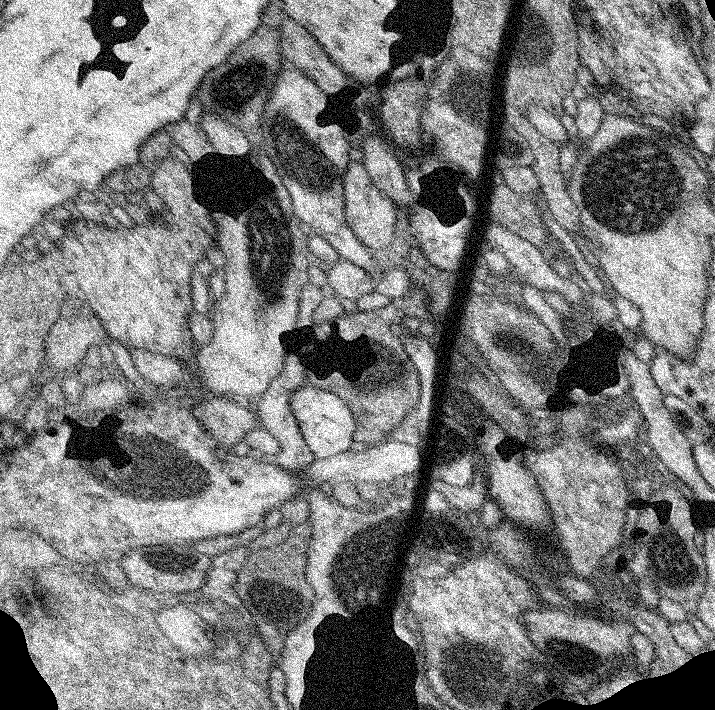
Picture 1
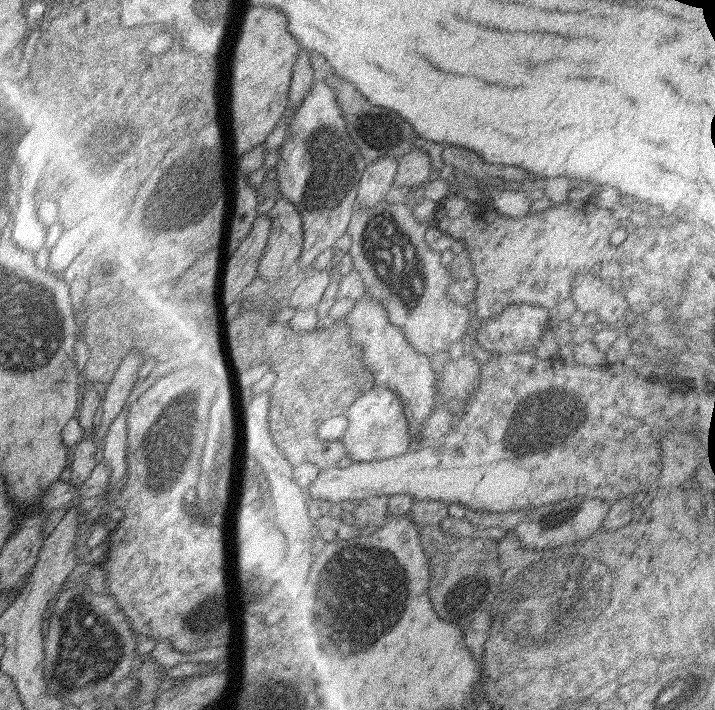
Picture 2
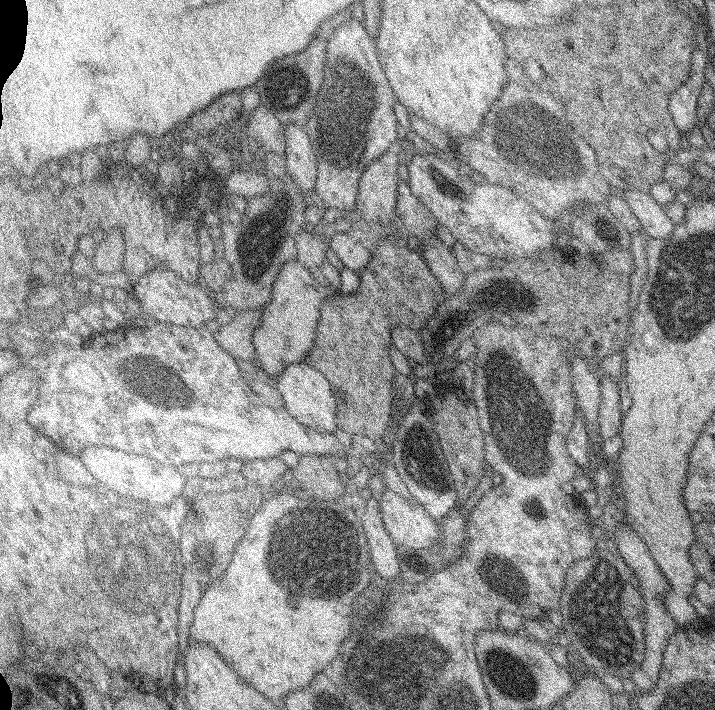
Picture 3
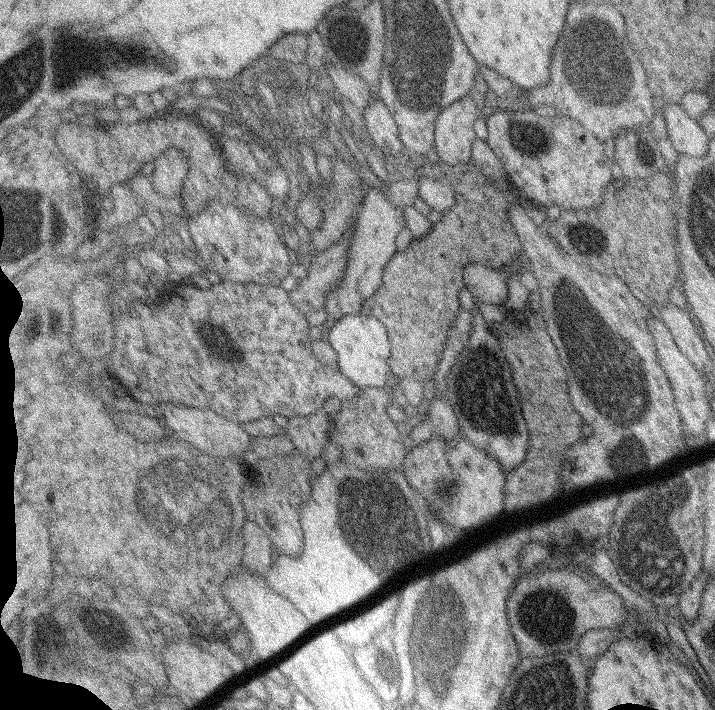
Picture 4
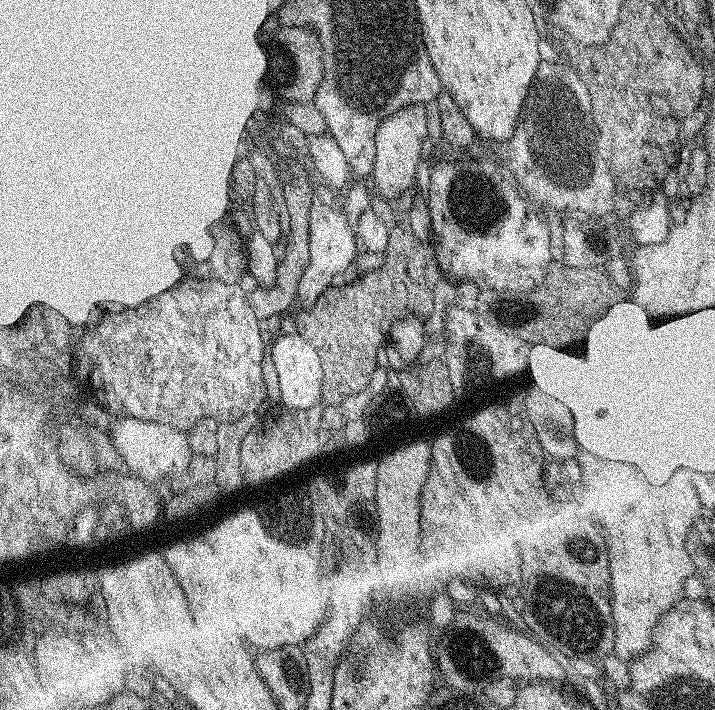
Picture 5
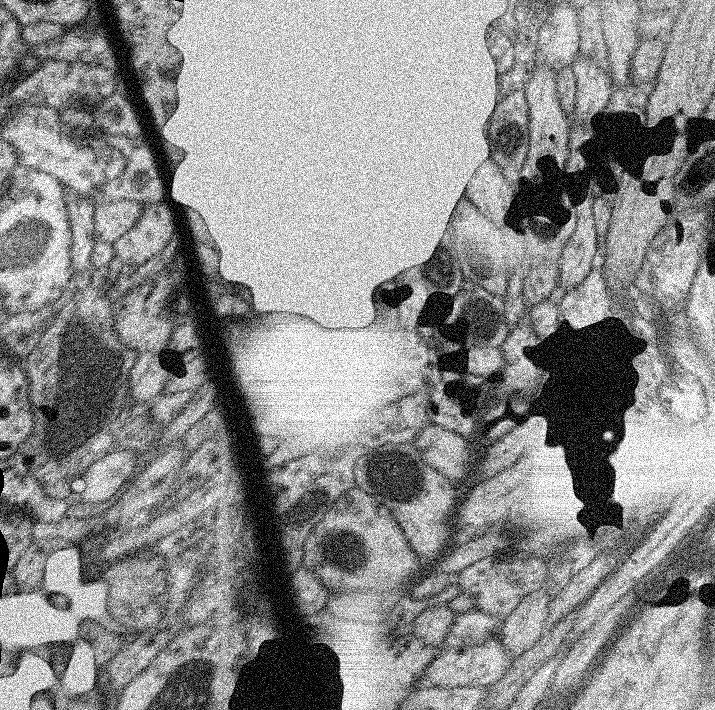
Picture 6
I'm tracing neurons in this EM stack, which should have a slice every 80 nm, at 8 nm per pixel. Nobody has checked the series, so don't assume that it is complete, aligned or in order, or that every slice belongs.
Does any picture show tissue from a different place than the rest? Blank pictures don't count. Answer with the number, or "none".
6

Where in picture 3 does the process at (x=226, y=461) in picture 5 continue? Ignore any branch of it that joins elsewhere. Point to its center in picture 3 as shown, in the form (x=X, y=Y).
(x=263, y=472)

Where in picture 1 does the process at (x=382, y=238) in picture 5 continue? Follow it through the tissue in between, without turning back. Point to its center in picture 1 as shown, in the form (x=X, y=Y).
(x=349, y=280)

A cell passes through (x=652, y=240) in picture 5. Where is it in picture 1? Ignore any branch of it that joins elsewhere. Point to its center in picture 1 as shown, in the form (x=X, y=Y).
(x=550, y=126)

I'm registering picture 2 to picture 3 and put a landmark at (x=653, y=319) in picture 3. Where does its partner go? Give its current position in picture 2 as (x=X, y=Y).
(x=55, y=353)

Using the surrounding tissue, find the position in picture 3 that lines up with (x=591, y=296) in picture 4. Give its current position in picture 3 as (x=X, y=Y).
(x=524, y=355)

